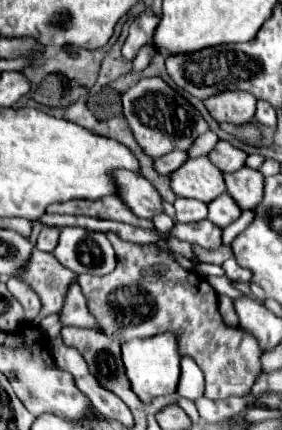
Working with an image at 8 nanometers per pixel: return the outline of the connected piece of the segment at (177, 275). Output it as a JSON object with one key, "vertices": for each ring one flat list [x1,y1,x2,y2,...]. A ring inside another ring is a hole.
{"vertices":[[112,232,106,234,116,250,116,270,108,276,82,274,76,282,88,302,90,314,96,318,98,330,120,344,134,338,150,338,162,332,178,336,178,348,182,356,192,356,206,378,206,398,222,400,230,396,246,396,258,374,262,372,260,356,264,350,258,338,242,328,230,328,222,322,218,312,216,292,204,280,204,292,200,292,202,278,196,272,184,270,172,254,156,244,132,244,124,242]]}

